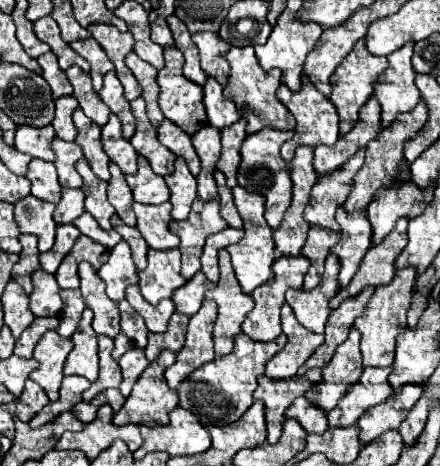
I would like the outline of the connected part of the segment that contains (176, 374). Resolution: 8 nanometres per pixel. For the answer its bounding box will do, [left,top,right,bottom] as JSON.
[165,301,217,389]

